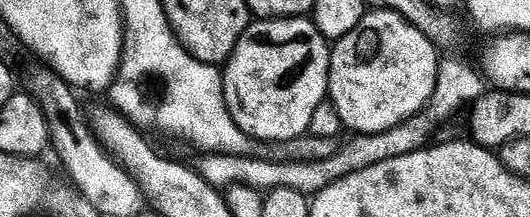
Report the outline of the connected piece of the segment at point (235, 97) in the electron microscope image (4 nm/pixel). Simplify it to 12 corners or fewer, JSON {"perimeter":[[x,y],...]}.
{"perimeter":[[309,16],[251,20],[221,70],[255,142],[309,134],[331,42]]}

